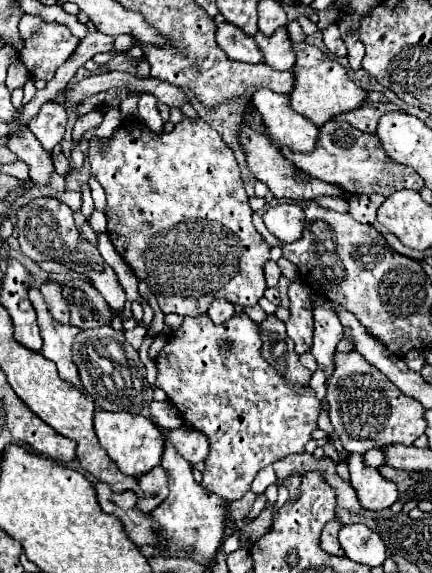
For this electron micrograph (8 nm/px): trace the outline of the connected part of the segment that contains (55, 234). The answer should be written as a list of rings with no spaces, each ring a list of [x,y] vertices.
[[[38,196],[32,202],[28,202],[26,206],[18,208],[18,232],[20,232],[20,248],[22,252],[32,258],[34,262],[42,262],[42,260],[56,260],[76,272],[86,274],[92,284],[96,286],[96,290],[104,296],[104,300],[114,308],[114,310],[122,310],[126,304],[126,294],[124,288],[116,276],[116,272],[102,260],[102,256],[98,252],[97,245],[89,242],[78,242],[78,230],[74,226],[74,216],[72,210],[60,202],[58,198],[48,198],[48,196]]]

